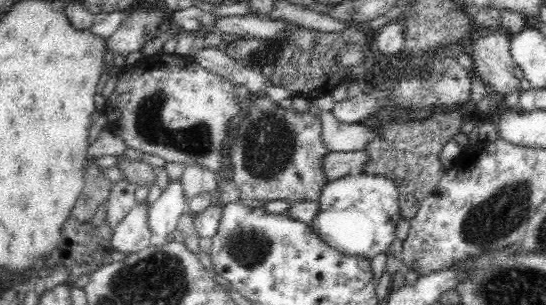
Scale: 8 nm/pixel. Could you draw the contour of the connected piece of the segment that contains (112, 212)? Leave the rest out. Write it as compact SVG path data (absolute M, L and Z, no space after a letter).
M126 180L115 182L106 205L106 224L113 229L135 206L134 192L137 186Z

